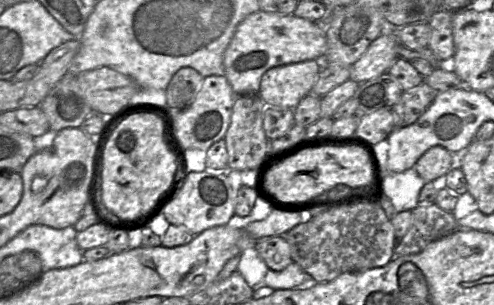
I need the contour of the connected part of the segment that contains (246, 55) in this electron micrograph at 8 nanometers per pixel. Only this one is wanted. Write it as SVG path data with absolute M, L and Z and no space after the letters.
M259 10L245 17L224 53L225 76L236 95L256 94L263 74L276 66L322 57L326 51L325 27L320 22Z

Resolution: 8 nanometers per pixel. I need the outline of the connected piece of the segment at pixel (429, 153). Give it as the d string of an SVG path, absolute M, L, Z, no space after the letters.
M442 146L428 149L414 168L425 182L444 184L445 175L452 169L452 153Z

